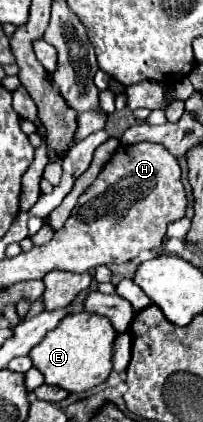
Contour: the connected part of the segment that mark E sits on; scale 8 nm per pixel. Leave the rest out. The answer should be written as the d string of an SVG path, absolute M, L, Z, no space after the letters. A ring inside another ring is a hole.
M82 311L64 317L28 355L48 385L62 387L68 393L84 393L104 383L112 371L112 335L116 335L116 331L108 321Z

